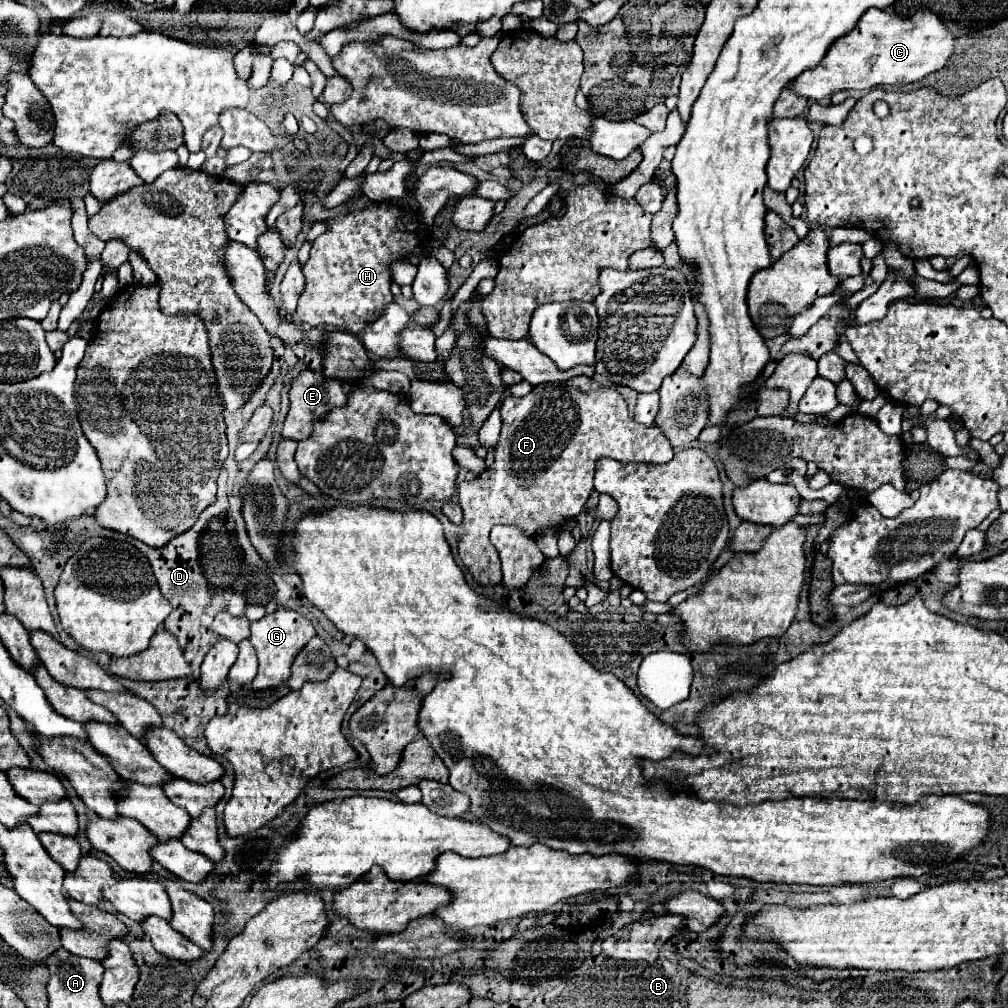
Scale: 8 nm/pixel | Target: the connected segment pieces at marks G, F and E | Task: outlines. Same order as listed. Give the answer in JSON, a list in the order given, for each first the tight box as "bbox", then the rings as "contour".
[{"bbox":[249,608,315,690],"contour":[[[279,608],[273,614],[267,614],[265,618],[251,622],[251,644],[259,658],[259,672],[255,680],[249,684],[251,690],[267,690],[277,688],[281,682],[285,682],[291,674],[291,664],[297,656],[297,652],[315,636],[313,624],[295,610]]]},{"bbox":[457,384,675,586],"contour":[[[541,384],[523,398],[507,396],[501,402],[503,426],[495,446],[495,462],[473,482],[457,482],[459,506],[463,508],[463,534],[457,538],[457,550],[475,582],[483,586],[497,586],[503,578],[499,552],[489,540],[491,528],[495,524],[513,524],[521,528],[525,536],[535,538],[543,528],[561,528],[569,518],[577,518],[587,498],[593,494],[593,472],[599,458],[613,458],[623,464],[667,464],[673,458],[675,450],[659,428],[637,424],[629,416],[627,404],[617,390],[603,388],[601,392],[603,396],[597,398],[593,392],[583,394],[577,388],[567,388],[563,384]]]},{"bbox":[281,370,347,442],"contour":[[[303,370],[301,376],[291,386],[291,408],[283,424],[283,432],[281,432],[283,438],[295,440],[295,442],[309,438],[313,434],[313,424],[317,420],[321,420],[331,408],[339,408],[345,404],[347,404],[347,394],[337,380],[327,380],[321,372]]]}]

